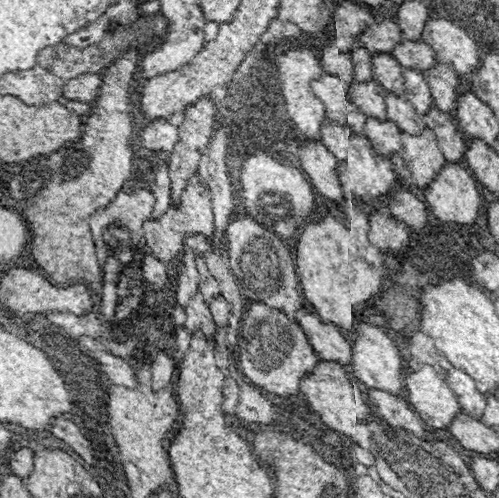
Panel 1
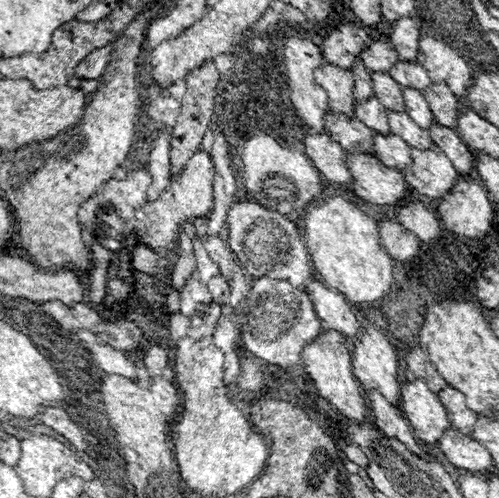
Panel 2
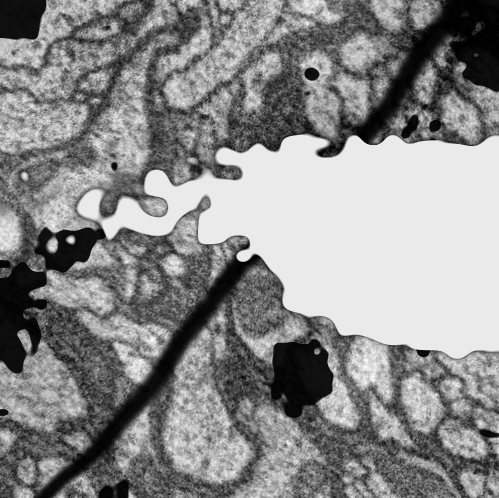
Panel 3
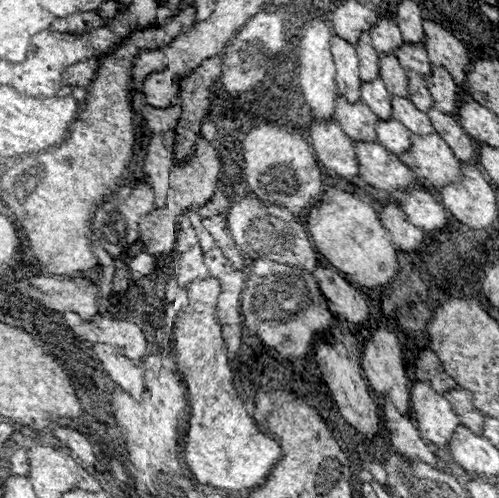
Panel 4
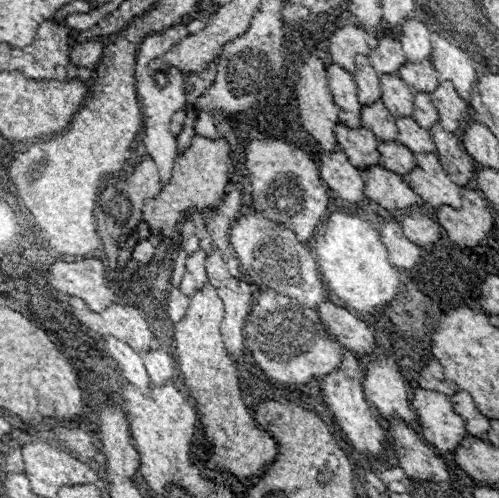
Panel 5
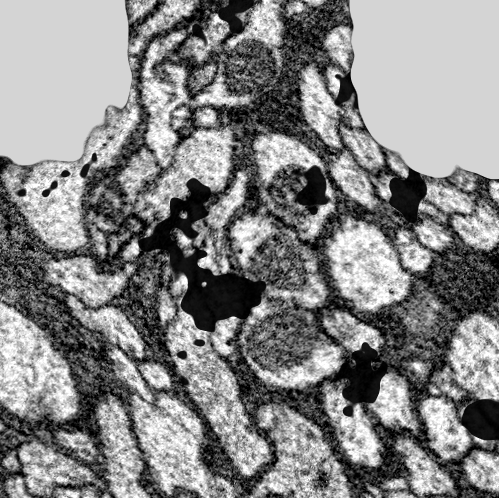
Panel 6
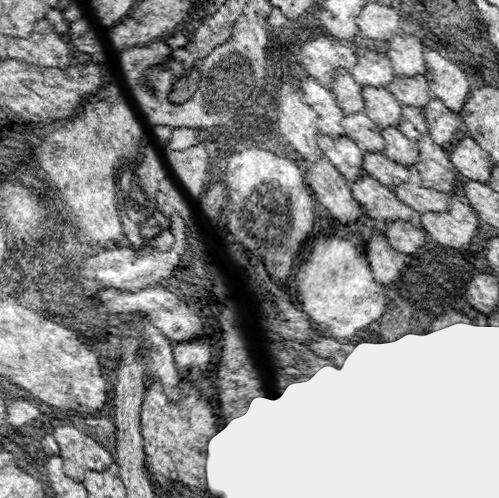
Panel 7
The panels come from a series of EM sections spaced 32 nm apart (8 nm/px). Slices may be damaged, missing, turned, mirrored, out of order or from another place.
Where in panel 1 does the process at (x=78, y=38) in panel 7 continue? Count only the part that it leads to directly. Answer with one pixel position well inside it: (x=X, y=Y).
(x=83, y=90)

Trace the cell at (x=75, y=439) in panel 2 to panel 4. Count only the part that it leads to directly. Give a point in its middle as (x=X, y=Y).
(x=79, y=445)

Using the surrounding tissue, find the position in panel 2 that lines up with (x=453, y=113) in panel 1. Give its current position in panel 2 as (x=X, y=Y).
(x=454, y=127)

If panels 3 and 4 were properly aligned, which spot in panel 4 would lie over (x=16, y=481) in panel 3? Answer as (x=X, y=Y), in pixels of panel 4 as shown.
(x=7, y=472)

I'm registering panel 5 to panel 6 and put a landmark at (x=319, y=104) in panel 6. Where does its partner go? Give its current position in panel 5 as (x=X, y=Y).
(x=319, y=108)

